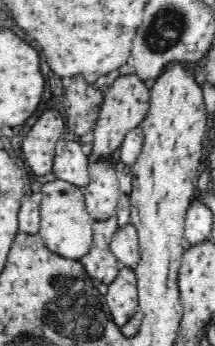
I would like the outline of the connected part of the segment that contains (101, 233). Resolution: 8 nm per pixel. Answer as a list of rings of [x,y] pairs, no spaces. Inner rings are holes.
[[[116,215],[110,216],[107,220],[93,221],[93,244],[89,252],[80,258],[87,274],[94,281],[101,281],[109,285],[119,274],[122,266],[117,257],[110,251],[110,242],[117,229]]]

